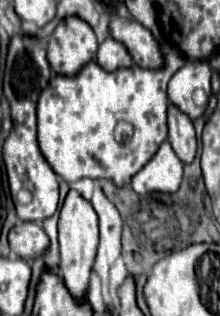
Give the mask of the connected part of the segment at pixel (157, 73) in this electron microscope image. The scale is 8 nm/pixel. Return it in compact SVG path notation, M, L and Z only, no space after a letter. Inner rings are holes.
M162 44L160 48L165 55L161 70L131 66L107 72L91 60L75 76L51 76L37 102L37 138L45 160L67 184L79 178L107 178L119 188L129 186L131 176L135 176L135 172L155 156L159 144L167 140L167 84L185 64L185 58L169 44ZM121 120L131 122L135 128L129 142L117 142L113 138L113 130Z

